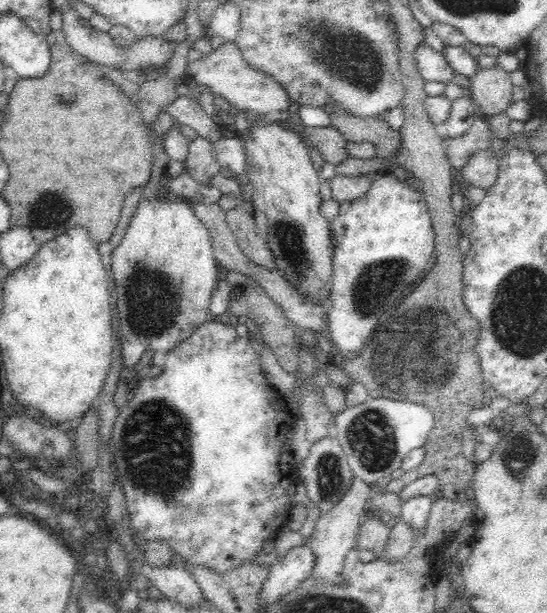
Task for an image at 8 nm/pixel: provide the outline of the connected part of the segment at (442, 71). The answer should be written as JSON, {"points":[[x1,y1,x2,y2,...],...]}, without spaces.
{"points":[[426,42,419,43,416,46,414,58,416,58,419,74,425,81,447,83,453,79,455,72,443,54,434,50]]}

